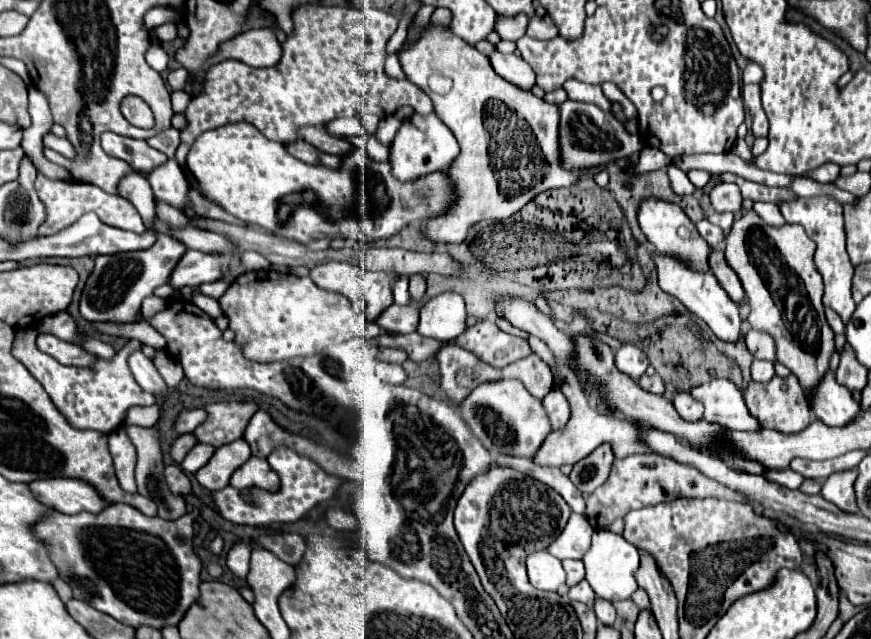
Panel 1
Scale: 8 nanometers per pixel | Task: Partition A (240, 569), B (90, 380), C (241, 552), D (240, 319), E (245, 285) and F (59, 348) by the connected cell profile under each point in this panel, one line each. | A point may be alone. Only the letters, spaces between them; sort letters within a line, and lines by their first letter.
A C
B
D E
F

